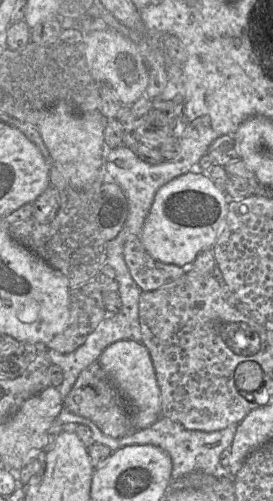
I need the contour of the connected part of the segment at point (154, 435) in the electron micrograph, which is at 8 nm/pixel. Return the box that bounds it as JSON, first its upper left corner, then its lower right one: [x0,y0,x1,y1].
[57,408,238,480]

